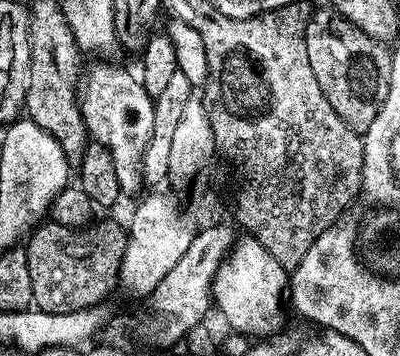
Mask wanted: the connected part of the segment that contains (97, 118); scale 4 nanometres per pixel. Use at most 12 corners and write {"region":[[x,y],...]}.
{"region":[[89,64],[87,136],[111,151],[121,194],[144,187],[154,100],[141,78]]}

